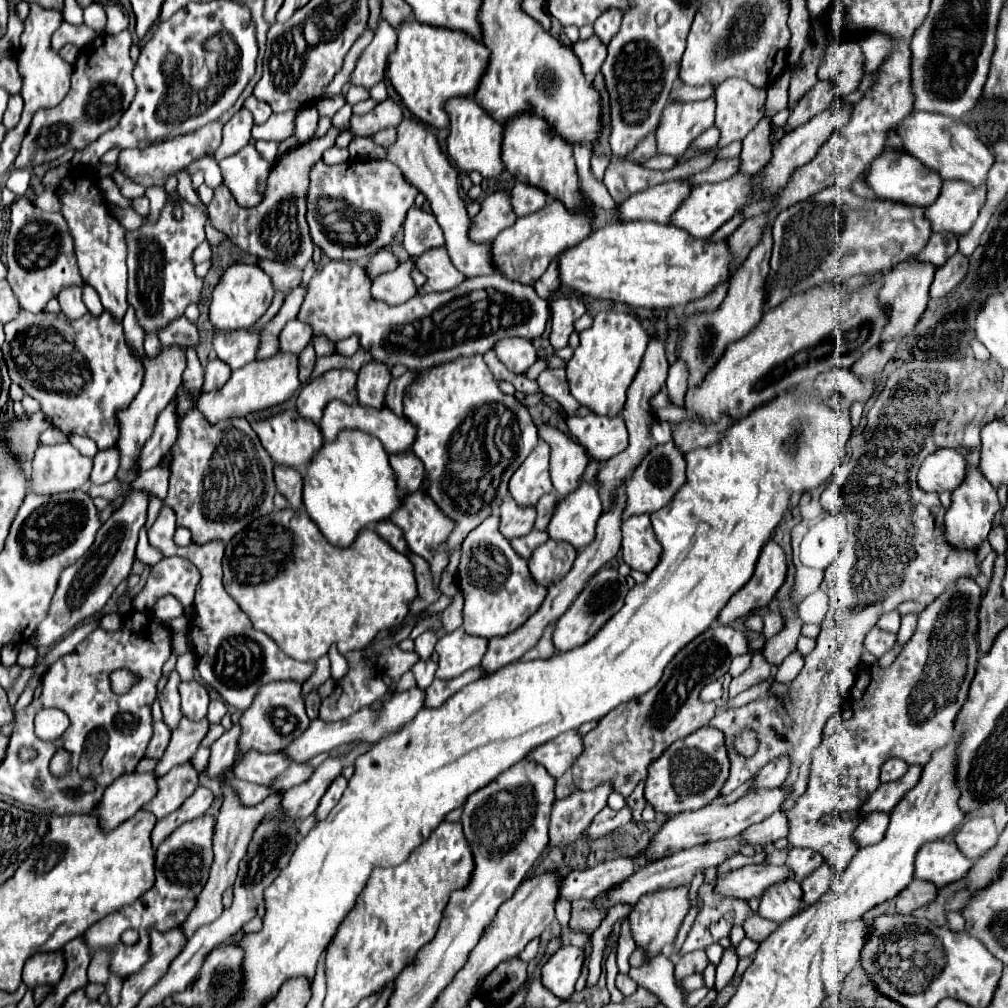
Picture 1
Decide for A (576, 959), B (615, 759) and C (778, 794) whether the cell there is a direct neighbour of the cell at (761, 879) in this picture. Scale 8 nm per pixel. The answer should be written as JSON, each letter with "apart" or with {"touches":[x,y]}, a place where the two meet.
{"A":"apart","B":"apart","C":"apart"}

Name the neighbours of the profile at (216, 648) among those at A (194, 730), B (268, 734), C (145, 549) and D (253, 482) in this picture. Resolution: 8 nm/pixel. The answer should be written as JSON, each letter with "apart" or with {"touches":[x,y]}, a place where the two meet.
{"A":"apart","B":{"touches":[272,682]},"C":{"touches":[154,545]},"D":{"touches":[209,542]}}

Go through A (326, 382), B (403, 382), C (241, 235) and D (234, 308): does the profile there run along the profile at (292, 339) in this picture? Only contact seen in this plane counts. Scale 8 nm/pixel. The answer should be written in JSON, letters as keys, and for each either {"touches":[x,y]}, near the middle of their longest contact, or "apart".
{"A":"apart","B":"apart","C":"apart","D":"apart"}

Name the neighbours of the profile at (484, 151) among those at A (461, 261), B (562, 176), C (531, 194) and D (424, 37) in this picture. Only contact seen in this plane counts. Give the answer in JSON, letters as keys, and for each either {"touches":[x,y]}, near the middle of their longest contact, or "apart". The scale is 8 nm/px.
{"A":{"touches":[450,161]},"B":{"touches":[500,147]},"C":"apart","D":{"touches":[450,99]}}

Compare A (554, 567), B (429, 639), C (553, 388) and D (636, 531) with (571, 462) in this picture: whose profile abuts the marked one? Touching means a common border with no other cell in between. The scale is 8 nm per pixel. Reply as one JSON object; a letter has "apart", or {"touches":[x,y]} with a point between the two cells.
{"A":"apart","B":"apart","C":"apart","D":"apart"}

